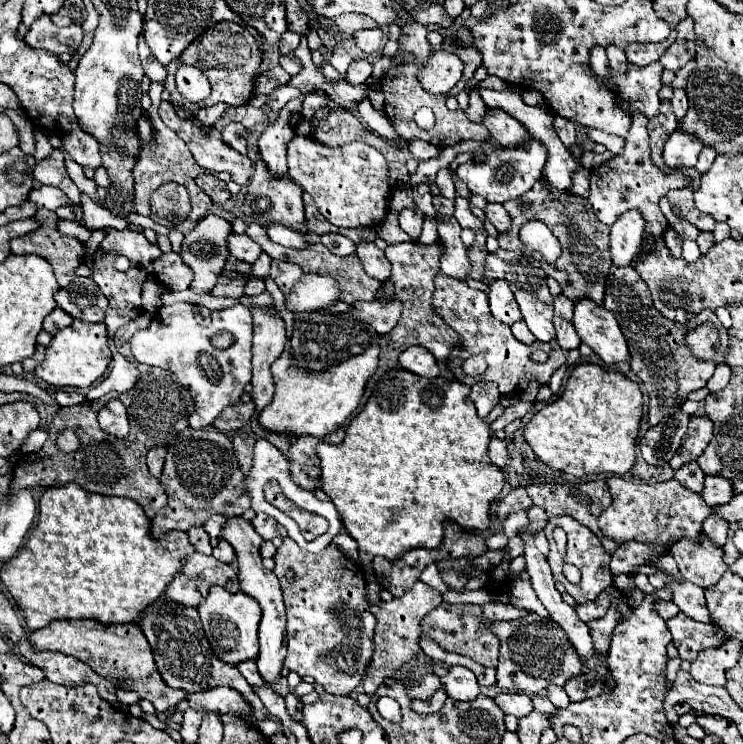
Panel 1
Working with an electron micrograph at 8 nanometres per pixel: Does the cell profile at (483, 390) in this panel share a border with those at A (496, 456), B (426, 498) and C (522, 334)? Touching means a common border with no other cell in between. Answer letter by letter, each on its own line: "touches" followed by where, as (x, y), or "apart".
A: apart
B: touches (476, 408)
C: apart

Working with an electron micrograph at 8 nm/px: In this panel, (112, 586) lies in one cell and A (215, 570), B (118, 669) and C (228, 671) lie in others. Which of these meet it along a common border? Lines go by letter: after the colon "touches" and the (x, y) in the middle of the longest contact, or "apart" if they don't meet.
A: touches (179, 571)
B: touches (84, 619)
C: touches (146, 606)

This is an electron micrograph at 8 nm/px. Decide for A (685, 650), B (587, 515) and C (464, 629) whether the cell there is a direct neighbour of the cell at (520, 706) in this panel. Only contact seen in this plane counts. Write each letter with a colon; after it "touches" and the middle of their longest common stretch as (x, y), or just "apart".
A: apart
B: apart
C: apart

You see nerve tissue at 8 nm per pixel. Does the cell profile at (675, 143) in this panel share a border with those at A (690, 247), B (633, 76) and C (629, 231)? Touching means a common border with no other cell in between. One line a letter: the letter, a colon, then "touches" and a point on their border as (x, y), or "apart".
A: apart
B: apart
C: apart

